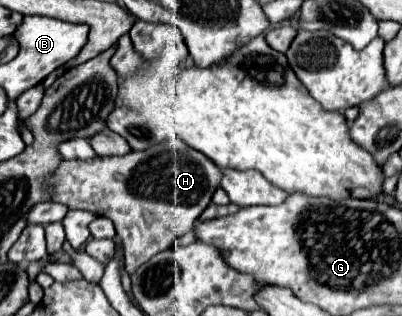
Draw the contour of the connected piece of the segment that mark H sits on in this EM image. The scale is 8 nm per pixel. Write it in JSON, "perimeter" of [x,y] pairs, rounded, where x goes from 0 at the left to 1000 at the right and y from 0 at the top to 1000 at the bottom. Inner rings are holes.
{"perimeter":[[[388,456],[308,494],[239,500],[234,513],[159,506],[119,576],[134,589],[129,633],[164,646],[174,665],[219,665],[284,703],[289,747],[308,778],[313,854],[328,867],[353,829],[423,785],[438,753],[483,722],[547,589],[547,563],[552,538],[502,481],[463,462],[448,500],[413,456]]]}

